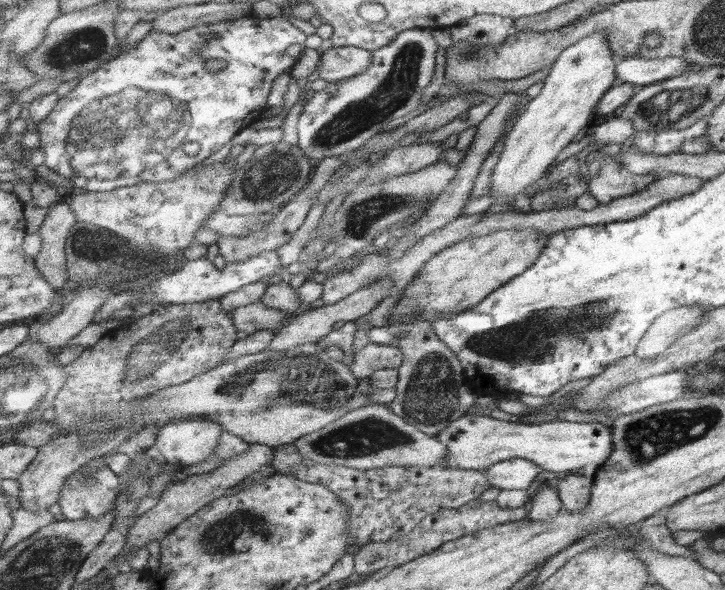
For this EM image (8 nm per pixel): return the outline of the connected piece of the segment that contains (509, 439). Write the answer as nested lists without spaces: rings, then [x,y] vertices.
[[[467,414],[441,430],[436,435],[449,449],[449,458],[443,462],[443,466],[459,469],[471,469],[485,471],[494,464],[514,458],[525,458],[537,463],[542,469],[549,472],[578,473],[581,468],[593,465],[595,468],[607,464],[611,454],[615,452],[613,443],[612,426],[601,422],[569,422],[567,420],[554,420],[543,424],[527,424],[522,422],[505,422],[486,415]]]

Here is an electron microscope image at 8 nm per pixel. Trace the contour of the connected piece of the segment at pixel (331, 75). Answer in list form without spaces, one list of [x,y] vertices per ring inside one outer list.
[[[334,46],[320,54],[320,57],[314,76],[328,82],[339,82],[359,76],[373,64],[373,51],[356,46]]]

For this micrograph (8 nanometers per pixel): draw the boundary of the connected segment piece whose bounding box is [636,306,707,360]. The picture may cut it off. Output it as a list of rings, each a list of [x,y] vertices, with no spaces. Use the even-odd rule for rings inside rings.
[[[681,306],[681,308],[673,308],[673,310],[659,314],[659,320],[653,322],[651,328],[643,333],[643,338],[639,341],[636,349],[637,356],[641,360],[655,358],[675,339],[685,332],[691,331],[705,313],[707,311],[703,312],[697,306]]]

